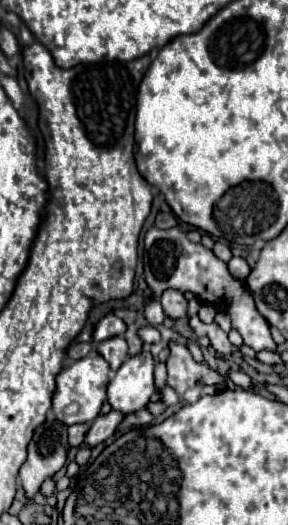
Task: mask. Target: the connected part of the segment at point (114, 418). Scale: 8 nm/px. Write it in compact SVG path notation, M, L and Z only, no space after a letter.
M111 410L109 414L101 414L101 416L97 416L95 418L95 422L91 424L91 428L89 428L89 432L85 434L85 446L89 446L89 448L95 448L97 444L101 444L101 442L105 442L113 432L115 432L115 428L117 428L117 424L123 420L123 416L119 414L119 412L115 412L115 410Z

